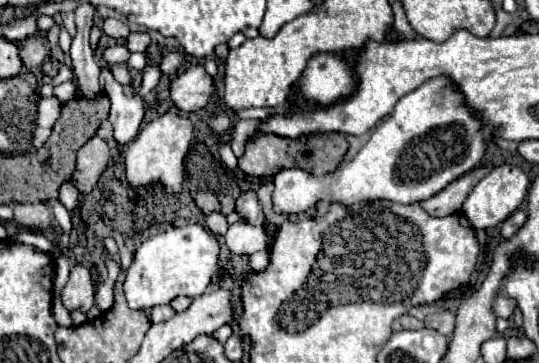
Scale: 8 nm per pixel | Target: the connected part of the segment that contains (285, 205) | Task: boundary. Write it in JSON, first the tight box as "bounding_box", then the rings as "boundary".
{"bounding_box":[274,77,484,213],"boundary":[[[436,77],[416,91],[404,95],[390,117],[386,117],[378,129],[372,133],[370,141],[360,149],[360,153],[346,163],[342,169],[336,169],[334,173],[328,173],[324,177],[310,175],[302,169],[282,169],[274,177],[274,209],[278,213],[304,213],[310,207],[314,207],[320,199],[328,199],[330,203],[340,201],[344,205],[352,205],[358,201],[374,201],[374,199],[390,199],[396,203],[414,203],[424,201],[438,191],[442,191],[450,181],[458,179],[466,171],[480,165],[480,159],[484,157],[484,133],[482,123],[470,113],[470,109],[464,105],[464,97],[454,87],[454,83],[448,77]]]}

